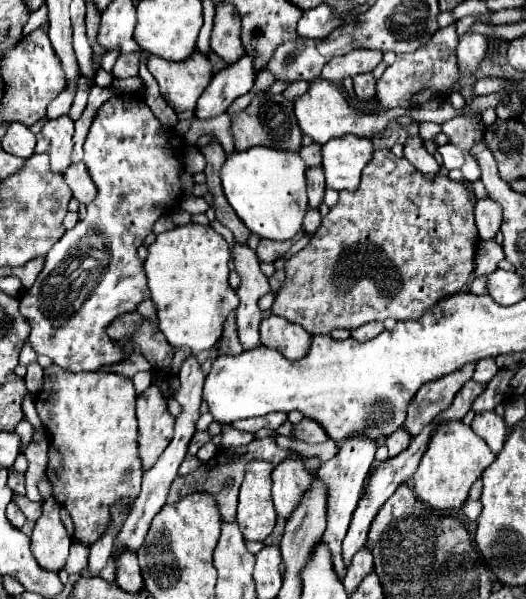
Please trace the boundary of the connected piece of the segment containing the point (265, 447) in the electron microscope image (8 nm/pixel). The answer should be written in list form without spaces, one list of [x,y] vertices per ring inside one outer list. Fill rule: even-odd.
[[[264,437],[264,439],[254,439],[250,445],[242,445],[242,447],[236,447],[236,449],[224,449],[218,451],[216,457],[212,457],[208,463],[200,465],[194,473],[190,475],[178,475],[172,485],[170,485],[170,493],[168,493],[168,499],[166,503],[172,505],[176,501],[180,501],[182,497],[190,495],[190,493],[210,493],[214,499],[216,499],[216,505],[220,509],[220,515],[222,515],[222,521],[230,523],[236,519],[236,505],[238,505],[238,489],[240,489],[240,483],[244,479],[244,465],[254,461],[254,459],[262,459],[262,461],[268,461],[268,463],[274,463],[278,465],[280,461],[288,459],[290,457],[290,449],[280,449],[274,441],[274,437]]]

